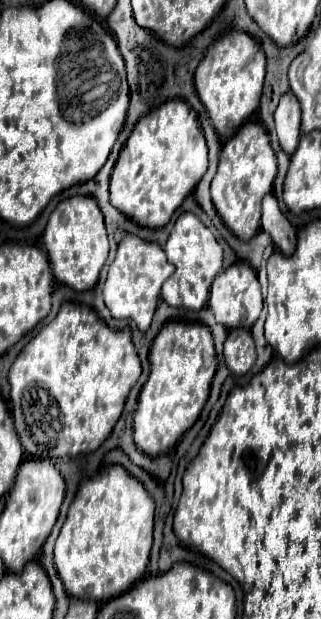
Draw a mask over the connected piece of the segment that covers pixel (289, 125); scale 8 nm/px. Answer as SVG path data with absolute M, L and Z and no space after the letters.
M287 92L281 96L281 102L275 110L275 128L277 128L277 138L281 148L287 154L293 154L301 132L299 132L299 122L301 122L301 112L299 112L299 100L295 98L293 92Z

